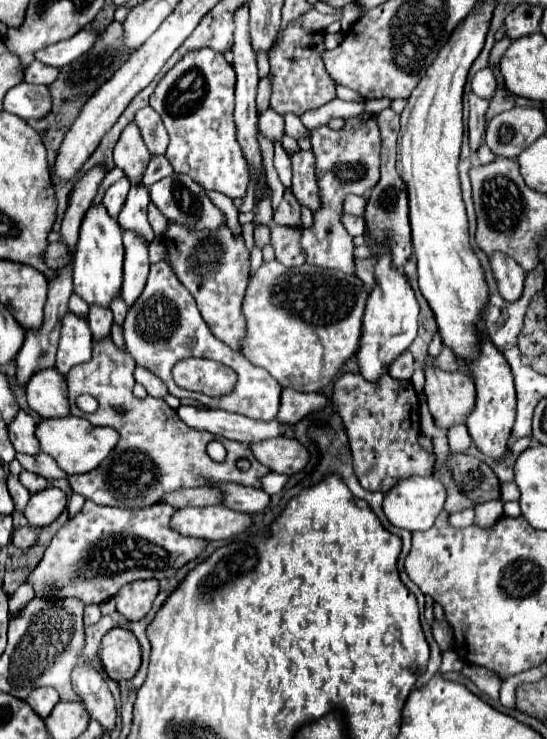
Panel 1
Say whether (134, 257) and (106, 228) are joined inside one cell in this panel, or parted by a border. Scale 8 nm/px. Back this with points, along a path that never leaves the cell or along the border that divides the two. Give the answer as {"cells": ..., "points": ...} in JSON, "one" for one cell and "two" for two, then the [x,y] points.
{"cells":"two","points":[[121,296],[125,260],[125,250],[122,242],[122,230]]}

